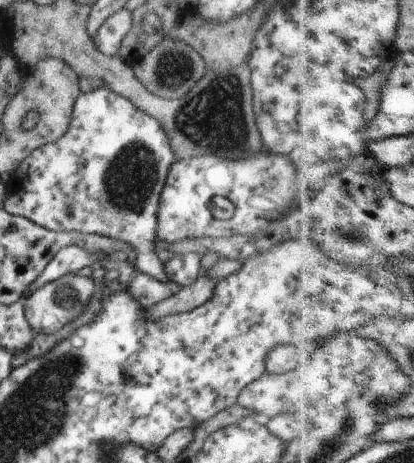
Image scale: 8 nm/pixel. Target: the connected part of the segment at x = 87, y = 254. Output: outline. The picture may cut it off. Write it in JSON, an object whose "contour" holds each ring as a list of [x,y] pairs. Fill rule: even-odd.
{"contour":[[[76,245],[61,248],[46,268],[25,288],[22,300],[28,298],[42,285],[58,280],[64,275],[74,274],[84,266],[97,266],[101,264],[101,260],[102,257],[99,257],[95,251],[88,251]]]}

